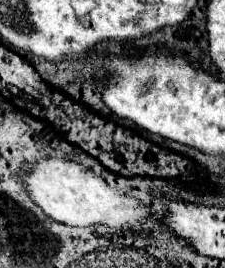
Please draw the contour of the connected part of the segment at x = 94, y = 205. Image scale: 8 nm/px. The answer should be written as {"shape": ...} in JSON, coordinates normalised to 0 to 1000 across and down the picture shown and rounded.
{"shape":[[[200,593],[147,616],[147,638],[129,638],[102,660],[120,713],[138,720],[147,750],[244,825],[289,840],[476,840],[502,854],[591,854],[600,869],[627,869],[627,817],[662,810],[662,772],[636,765],[600,735],[538,728],[529,713],[476,698],[476,683],[404,646],[404,631],[333,608],[333,601],[280,601],[280,593]]]}

